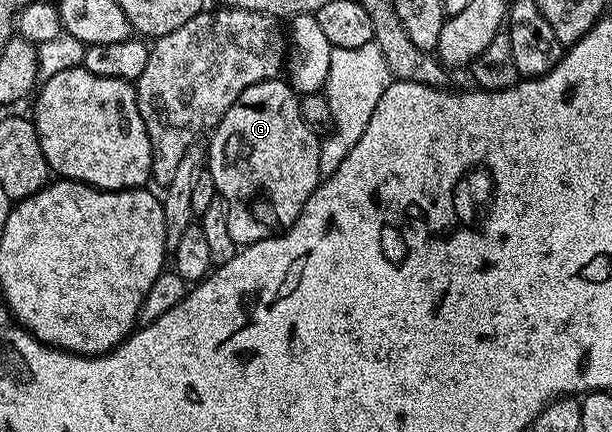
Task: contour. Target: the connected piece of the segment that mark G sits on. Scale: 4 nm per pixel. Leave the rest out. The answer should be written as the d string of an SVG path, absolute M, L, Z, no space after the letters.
M274 78L271 80L260 80L251 86L247 86L243 90L243 94L239 94L239 98L235 98L235 102L232 106L219 117L216 124L217 129L213 132L213 141L207 144L207 170L215 182L217 194L222 196L227 202L227 230L231 233L231 238L239 246L244 246L254 244L260 240L266 240L272 236L281 235L286 228L292 226L299 218L299 214L303 210L307 198L311 198L311 194L317 189L317 185L320 184L323 179L321 171L319 170L321 140L319 139L318 133L309 128L307 122L303 122L298 93L294 92L284 79Z

